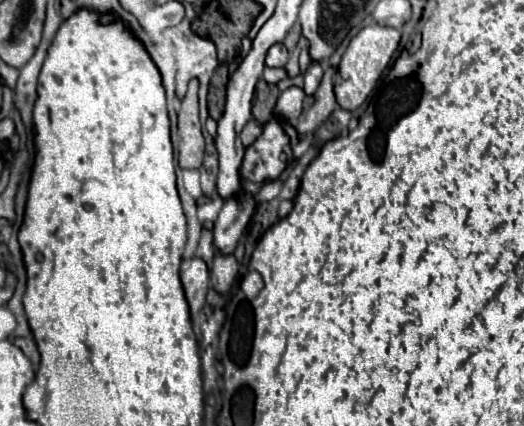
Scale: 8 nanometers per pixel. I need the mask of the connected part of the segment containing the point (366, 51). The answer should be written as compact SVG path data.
M366 26L362 28L348 44L336 76L334 76L334 92L336 92L336 100L344 110L356 110L366 98L368 94L374 90L378 78L382 76L384 68L388 66L392 54L396 52L400 44L400 32L396 28L388 28L388 26Z

